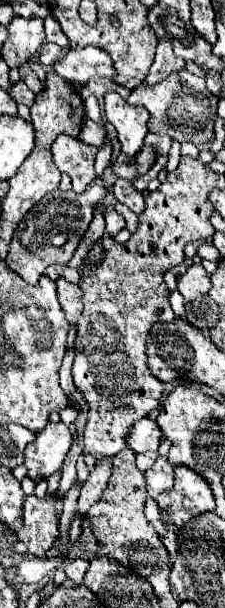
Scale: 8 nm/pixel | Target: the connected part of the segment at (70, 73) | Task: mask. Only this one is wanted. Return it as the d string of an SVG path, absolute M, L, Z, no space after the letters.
M98 47L86 49L70 49L60 61L54 63L54 71L66 79L76 83L86 83L90 77L114 77L114 65L110 55Z

